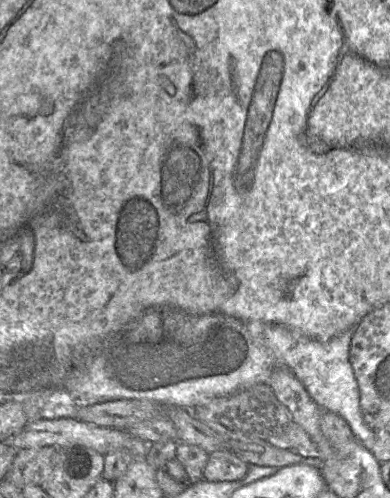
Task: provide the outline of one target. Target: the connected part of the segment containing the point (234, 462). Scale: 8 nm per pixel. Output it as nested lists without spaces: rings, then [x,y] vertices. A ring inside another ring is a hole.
[[[230,450],[215,451],[210,454],[203,478],[210,482],[228,482],[243,479],[249,464]]]

